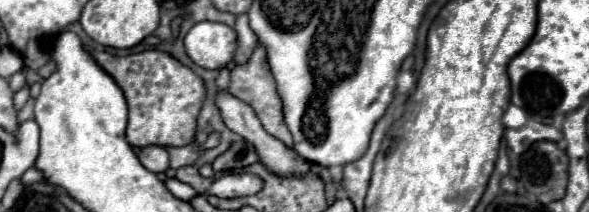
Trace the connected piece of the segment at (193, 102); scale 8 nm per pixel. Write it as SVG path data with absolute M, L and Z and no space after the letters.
M149 49L125 57L115 57L107 51L91 53L125 93L129 105L129 125L125 137L133 147L179 147L193 141L197 115L205 99L205 85L201 77L197 77L189 67L181 65L175 57L159 49Z

